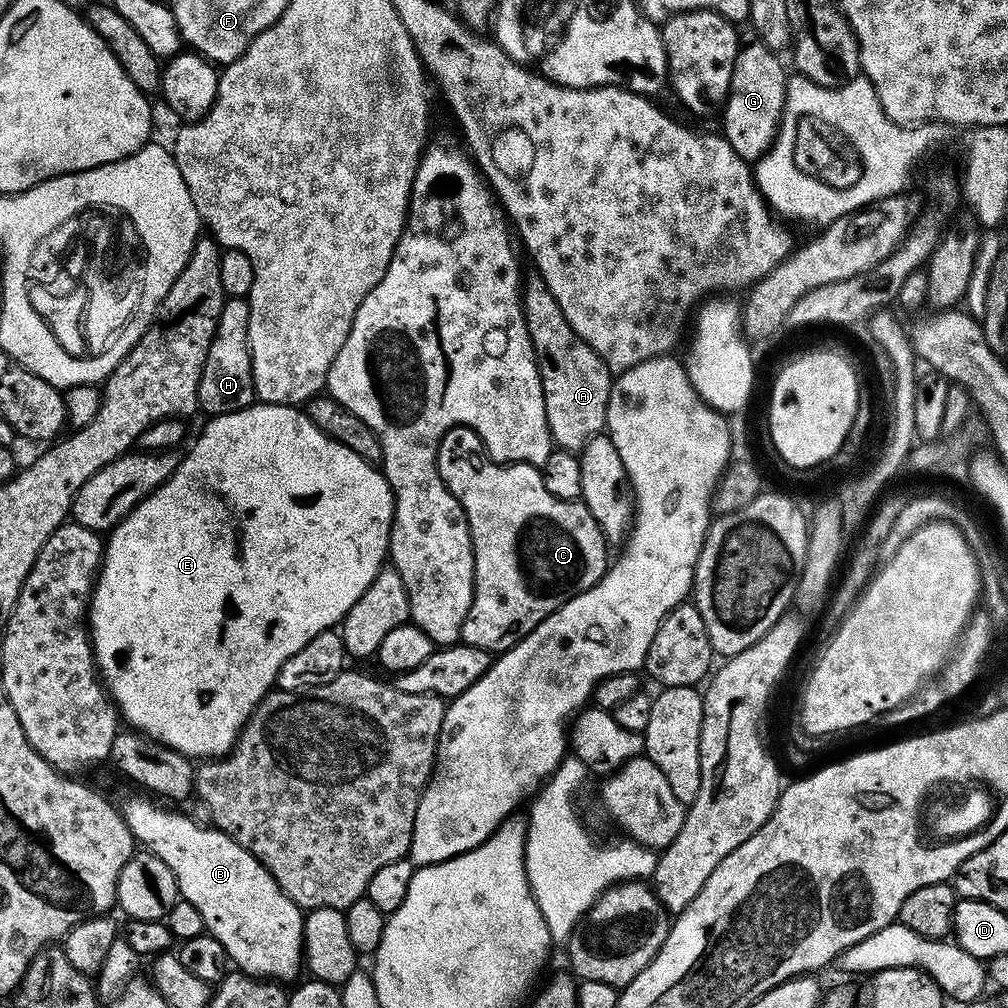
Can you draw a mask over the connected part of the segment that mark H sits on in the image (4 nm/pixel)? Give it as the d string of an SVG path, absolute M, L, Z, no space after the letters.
M228 298L225 299L222 306L222 314L218 314L218 326L214 330L214 338L210 342L210 351L206 354L206 366L202 366L202 378L198 382L198 398L200 399L198 408L201 413L205 412L205 417L211 418L221 416L223 412L233 412L234 410L242 410L249 408L251 404L257 403L256 391L254 390L254 370L252 369L252 355L250 354L250 342L248 341L248 331L250 330L250 306L247 299L244 298Z

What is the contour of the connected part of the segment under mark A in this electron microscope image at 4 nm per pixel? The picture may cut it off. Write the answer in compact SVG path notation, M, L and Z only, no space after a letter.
M529 270L523 273L520 305L540 371L546 422L553 445L565 448L567 452L579 453L592 436L599 436L605 431L613 373L608 371L599 354L585 340L578 338L578 334L574 334L570 322L566 322L566 314L558 310L558 302L554 302L554 294L550 294L539 272Z

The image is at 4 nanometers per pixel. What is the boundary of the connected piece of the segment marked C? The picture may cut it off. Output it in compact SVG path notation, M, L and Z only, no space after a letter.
M448 428L446 434L440 440L436 451L436 469L442 478L442 482L458 498L458 502L464 511L464 517L468 523L468 533L472 539L472 552L474 553L474 570L476 571L476 585L472 591L472 605L462 622L460 640L470 646L478 646L482 650L499 654L507 652L516 645L523 636L530 634L550 614L554 614L567 600L582 594L590 586L597 584L608 570L610 555L608 556L609 541L604 539L604 531L598 526L594 514L584 505L583 500L563 500L554 498L554 494L546 491L542 486L542 474L539 467L534 464L501 464L489 458L484 450L484 442L472 428Z

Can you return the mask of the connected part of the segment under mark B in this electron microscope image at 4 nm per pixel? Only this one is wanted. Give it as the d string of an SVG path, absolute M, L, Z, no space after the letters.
M136 794L122 804L124 821L130 826L132 837L141 849L147 850L166 862L177 880L179 895L195 906L202 914L207 935L218 938L226 950L229 961L247 976L255 976L273 982L295 981L304 964L304 917L305 913L274 882L274 878L238 842L215 826L203 828L180 812L171 812L160 802L153 802L147 795Z

